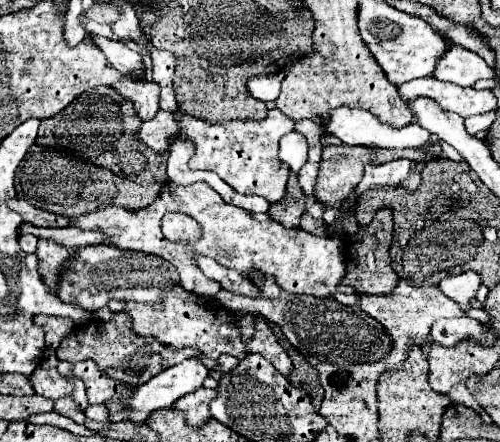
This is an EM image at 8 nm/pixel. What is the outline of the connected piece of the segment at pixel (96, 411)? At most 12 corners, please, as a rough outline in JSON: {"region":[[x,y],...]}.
{"region":[[91,405],[85,411],[87,419],[97,423],[109,421],[105,405]]}

